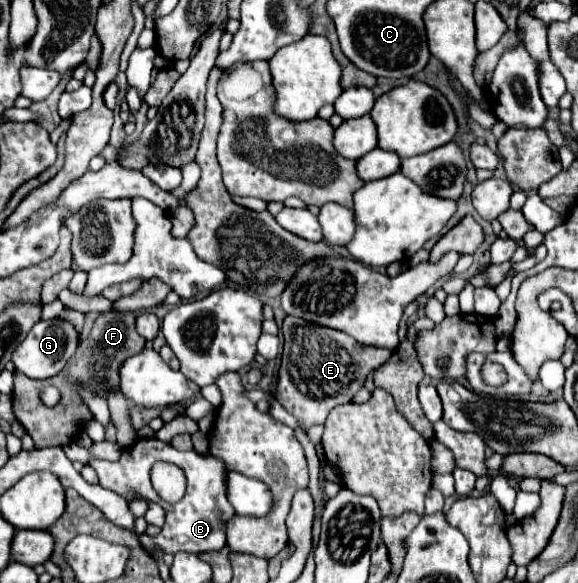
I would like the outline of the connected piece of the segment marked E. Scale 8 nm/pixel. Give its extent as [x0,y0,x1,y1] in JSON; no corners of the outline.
[274,316,386,432]

